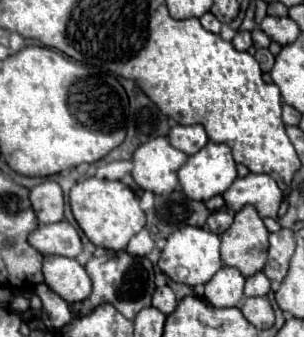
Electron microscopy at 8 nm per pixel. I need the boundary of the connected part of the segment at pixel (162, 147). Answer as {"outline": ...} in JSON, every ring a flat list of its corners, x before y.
{"outline":[[154,137,134,151,132,177,144,191,170,195,178,183,176,171,186,159,188,155,174,149,166,137]]}

